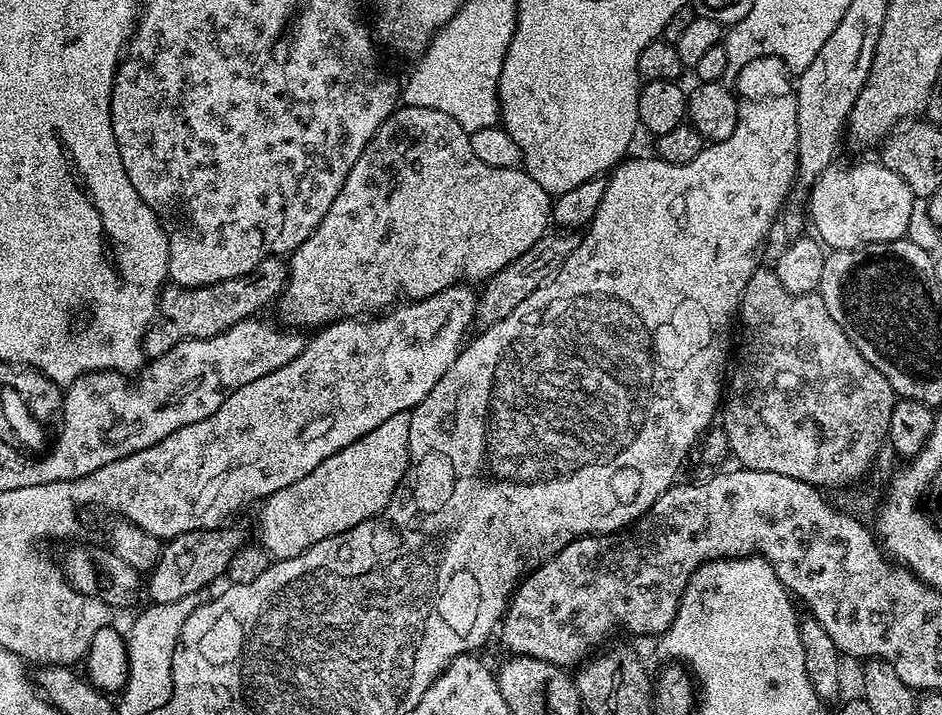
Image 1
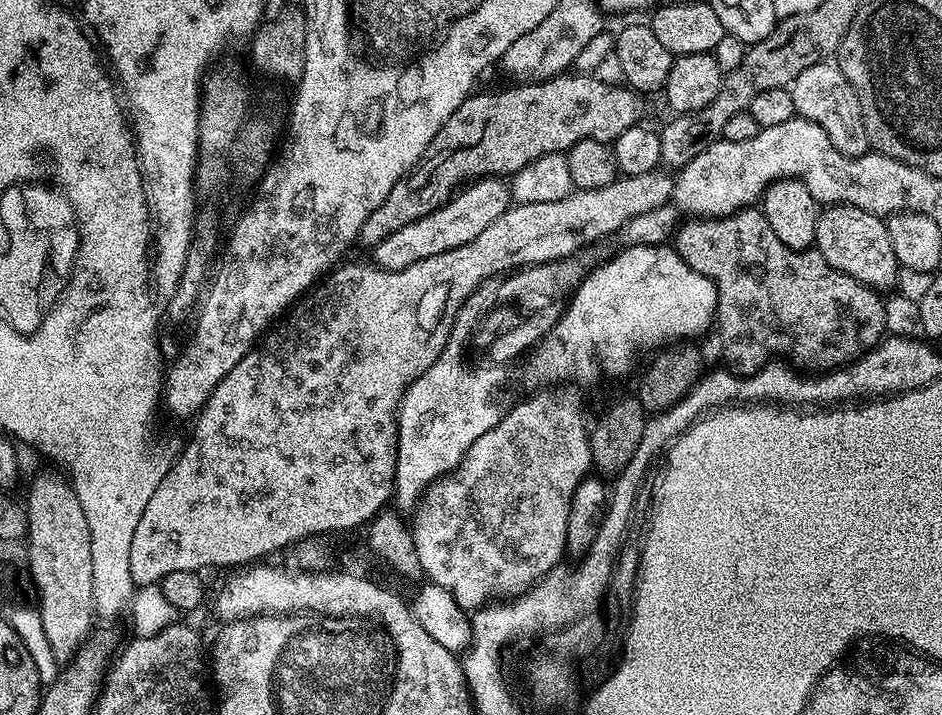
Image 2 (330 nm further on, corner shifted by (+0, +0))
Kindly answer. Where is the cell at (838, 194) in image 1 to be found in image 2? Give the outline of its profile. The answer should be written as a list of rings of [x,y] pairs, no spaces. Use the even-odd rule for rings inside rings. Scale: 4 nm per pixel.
[[[832,62],[806,66],[806,70],[802,70],[802,74],[798,74],[798,78],[792,80],[790,91],[794,98],[796,116],[822,126],[822,130],[826,130],[826,134],[830,134],[830,142],[834,142],[834,146],[839,152],[847,156],[863,156],[865,152],[869,151],[870,145],[866,126],[862,122],[862,106],[858,102],[858,94],[854,94],[854,86],[850,86],[846,74],[842,74],[839,66]]]

